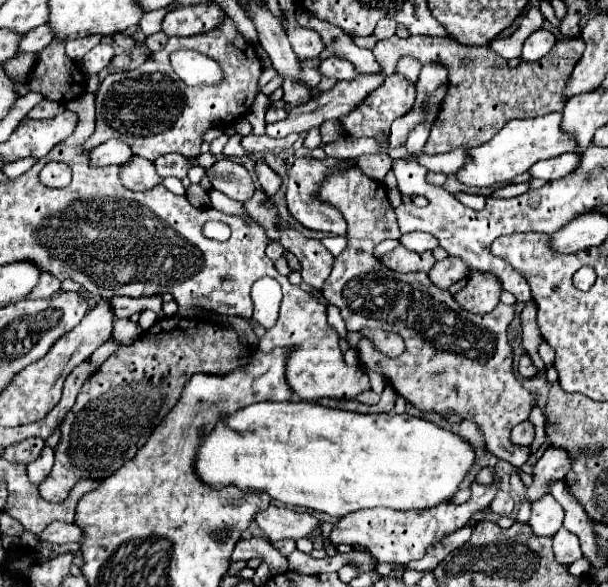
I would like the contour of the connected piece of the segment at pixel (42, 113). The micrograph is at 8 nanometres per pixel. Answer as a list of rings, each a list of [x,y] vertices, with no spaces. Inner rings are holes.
[[[40,101],[30,113],[28,113],[28,117],[30,119],[50,119],[50,117],[56,117],[58,113],[62,113],[66,107],[62,105],[62,103],[58,103],[58,101]]]

